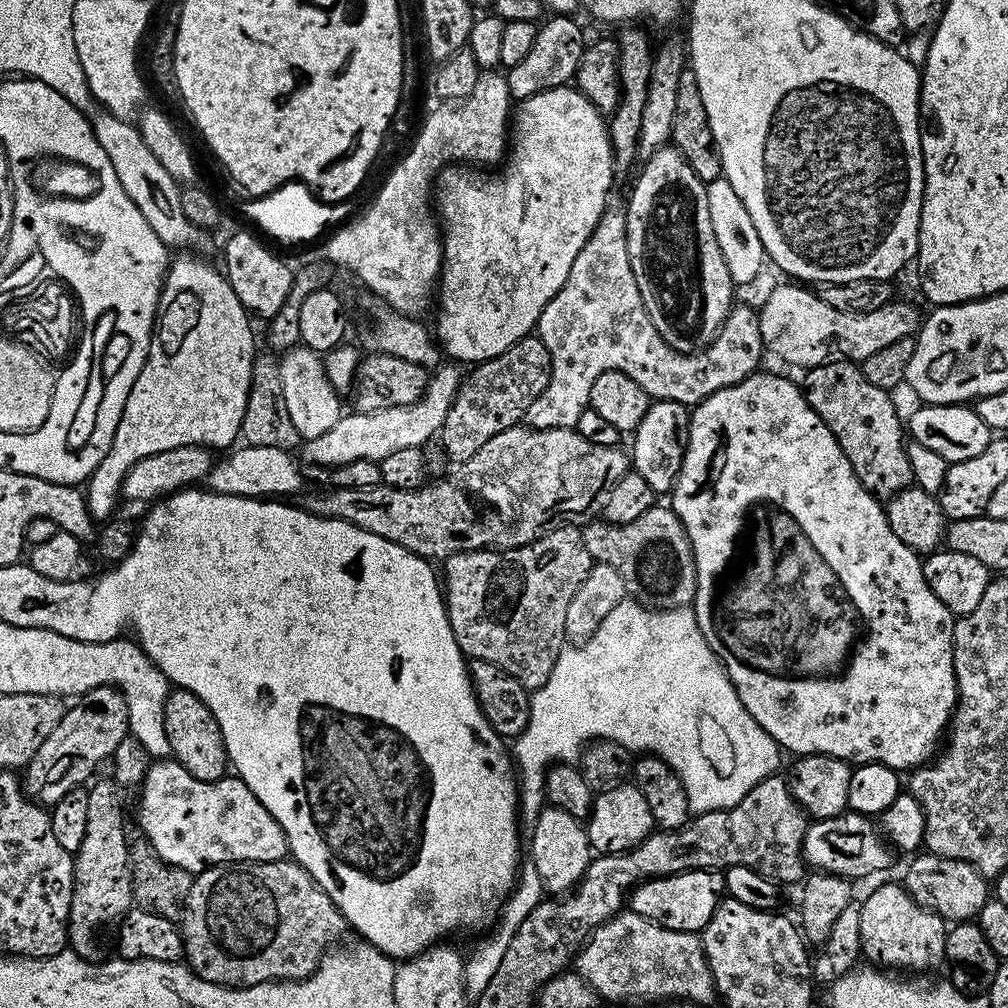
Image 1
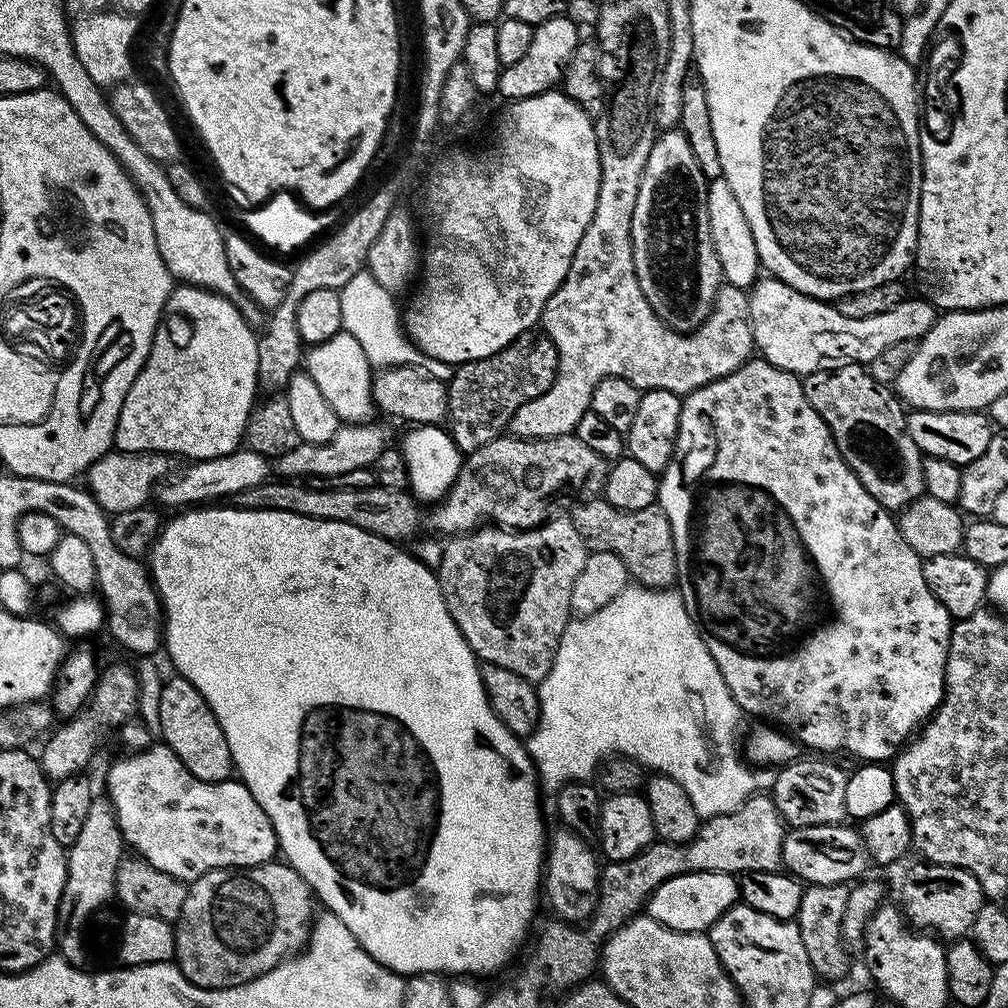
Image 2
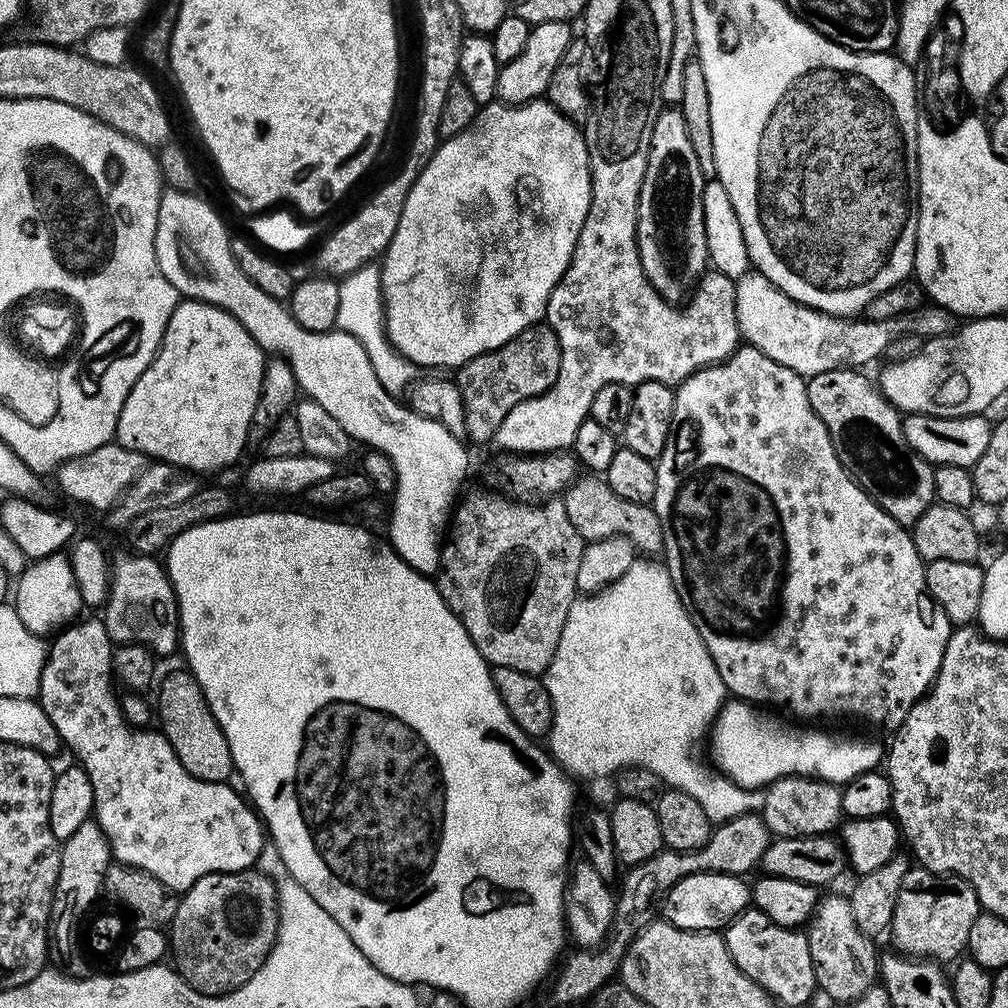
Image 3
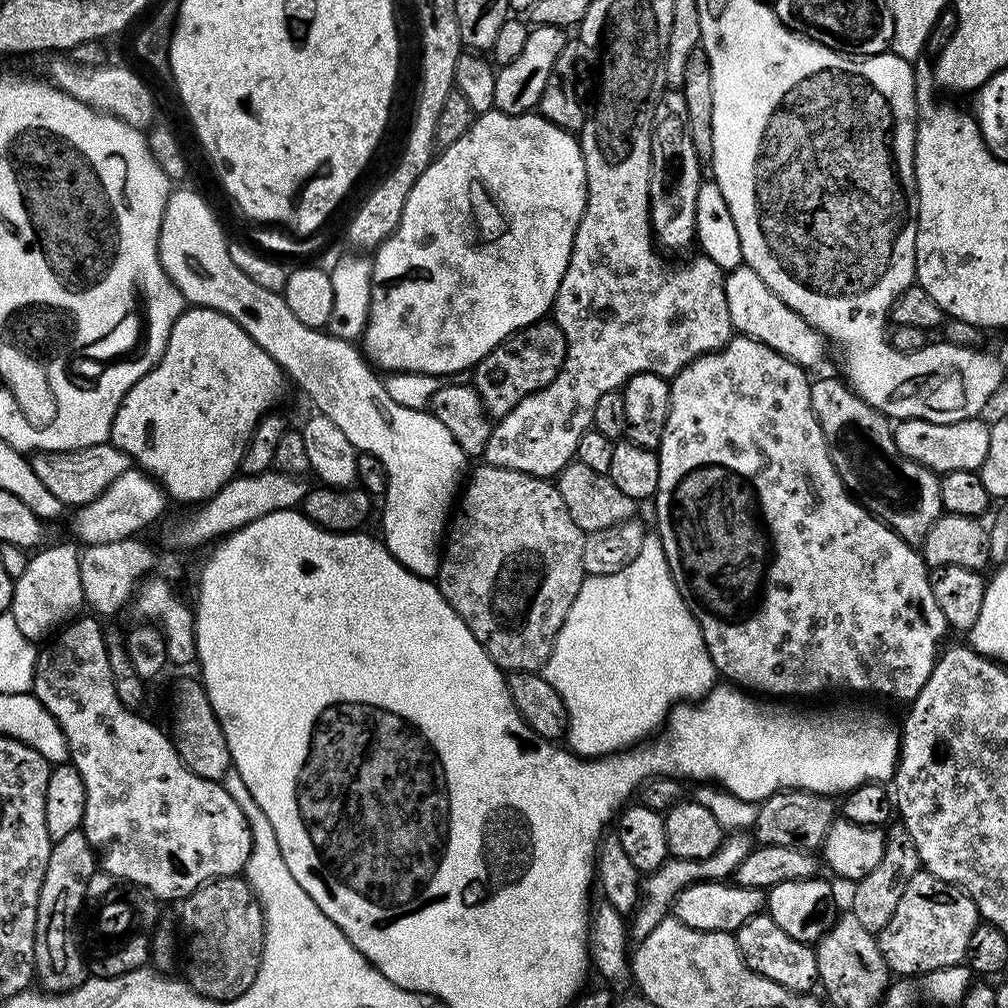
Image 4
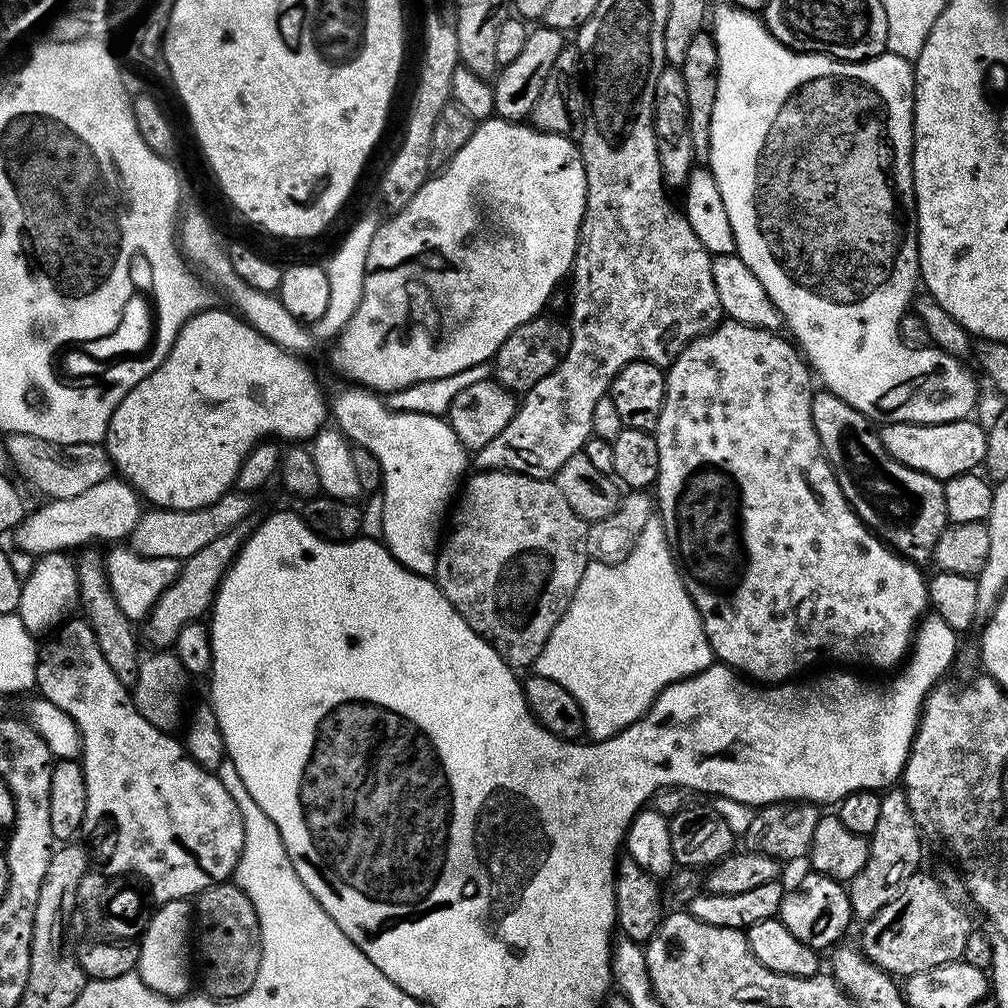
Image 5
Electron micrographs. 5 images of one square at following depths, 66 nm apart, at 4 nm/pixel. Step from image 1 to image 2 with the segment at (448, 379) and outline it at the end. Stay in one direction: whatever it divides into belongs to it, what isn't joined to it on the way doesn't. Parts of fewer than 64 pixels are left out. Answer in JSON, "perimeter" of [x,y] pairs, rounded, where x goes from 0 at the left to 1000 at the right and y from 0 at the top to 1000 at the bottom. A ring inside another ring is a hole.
{"perimeter":[[[362,419],[360,421],[341,421],[327,435],[327,438],[322,440],[303,440],[299,439],[292,442],[284,450],[273,453],[272,468],[275,473],[281,474],[286,478],[298,478],[302,472],[311,474],[331,474],[335,470],[349,472],[360,466],[368,465],[369,460],[379,450],[381,444],[386,443],[387,437],[373,419]]]}

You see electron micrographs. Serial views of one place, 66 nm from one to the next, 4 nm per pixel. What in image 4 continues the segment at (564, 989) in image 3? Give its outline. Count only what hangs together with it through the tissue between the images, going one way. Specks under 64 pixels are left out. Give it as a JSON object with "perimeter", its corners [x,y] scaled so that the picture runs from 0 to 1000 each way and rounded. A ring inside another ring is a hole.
{"perimeter":[[[723,824],[712,843],[704,847],[704,851],[673,851],[666,850],[653,863],[642,866],[635,879],[635,896],[625,906],[625,916],[622,918],[624,930],[628,934],[640,933],[657,914],[664,912],[665,902],[671,896],[673,887],[681,883],[681,879],[688,879],[692,875],[701,873],[721,874],[729,866],[731,859],[746,846],[748,833],[738,825]],[[743,829],[743,830],[742,830]],[[627,912],[627,913],[626,913]]]}

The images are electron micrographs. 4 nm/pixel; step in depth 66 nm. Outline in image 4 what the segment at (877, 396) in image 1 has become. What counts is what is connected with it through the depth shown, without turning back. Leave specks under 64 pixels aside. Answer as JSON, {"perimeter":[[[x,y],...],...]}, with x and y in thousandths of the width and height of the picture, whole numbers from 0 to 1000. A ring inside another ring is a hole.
{"perimeter":[[[832,372],[830,373],[817,373],[814,377],[807,376],[804,399],[817,428],[817,434],[821,436],[821,443],[832,449],[828,457],[830,464],[833,465],[835,478],[860,508],[872,514],[879,523],[886,524],[900,540],[916,541],[919,530],[923,530],[927,518],[931,518],[931,514],[937,508],[933,472],[924,464],[896,452],[887,438],[886,422],[882,414],[867,407],[867,403],[863,403],[851,390],[846,389]]]}

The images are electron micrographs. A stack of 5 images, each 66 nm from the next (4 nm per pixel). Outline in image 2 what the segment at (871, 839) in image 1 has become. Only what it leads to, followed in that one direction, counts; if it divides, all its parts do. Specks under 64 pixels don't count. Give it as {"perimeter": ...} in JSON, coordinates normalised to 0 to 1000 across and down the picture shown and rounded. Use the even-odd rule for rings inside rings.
{"perimeter":[[[841,815],[819,819],[800,819],[779,824],[776,851],[778,852],[777,860],[799,878],[840,878],[842,875],[852,874],[860,866],[857,864],[861,859],[863,860],[861,838],[858,837],[852,820]]]}

